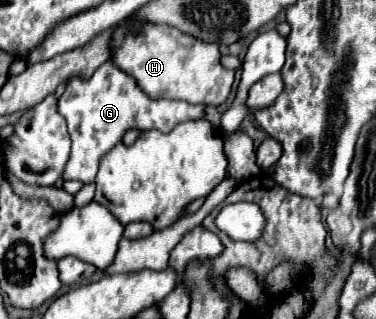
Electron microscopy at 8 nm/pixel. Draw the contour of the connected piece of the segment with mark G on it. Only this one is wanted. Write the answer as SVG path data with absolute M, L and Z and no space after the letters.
M107 60L101 68L95 70L91 78L69 80L63 96L57 102L57 110L67 120L67 128L73 140L71 158L65 166L63 180L79 180L83 184L91 184L95 182L101 158L117 142L121 142L125 130L157 128L161 132L171 132L179 122L203 118L205 106L191 106L177 100L153 100L137 86L129 74L121 72L111 60Z

